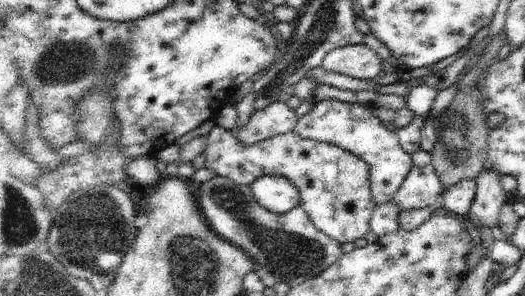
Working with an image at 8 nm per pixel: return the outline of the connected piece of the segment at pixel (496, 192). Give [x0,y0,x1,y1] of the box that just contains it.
[466,167,508,230]

